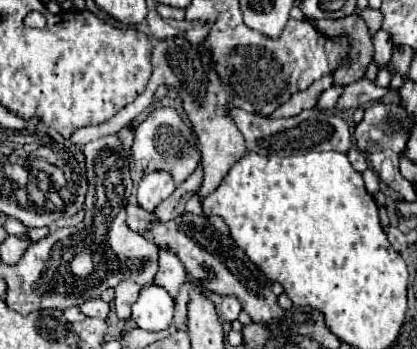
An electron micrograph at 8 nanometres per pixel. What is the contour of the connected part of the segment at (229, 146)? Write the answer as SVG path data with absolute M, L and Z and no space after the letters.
M184 36L166 38L166 40L154 44L152 66L154 66L154 74L148 82L148 86L166 84L172 90L176 90L182 98L186 118L190 120L194 132L198 134L202 166L204 166L204 182L198 192L200 202L202 202L208 194L212 194L220 186L220 182L228 174L230 166L248 152L244 138L242 138L240 130L234 126L234 122L230 122L230 118L226 118L226 110L230 106L226 102L226 92L222 90L222 82L218 82L218 76L214 74L214 64L212 64L208 50L204 50L202 46L200 48L190 46Z

